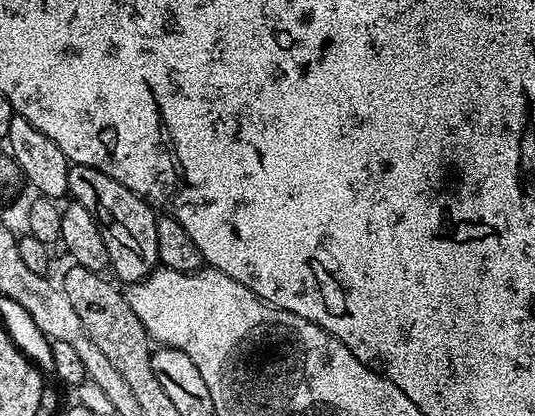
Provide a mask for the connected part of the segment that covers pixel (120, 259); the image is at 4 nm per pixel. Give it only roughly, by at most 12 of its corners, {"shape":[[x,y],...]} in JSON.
{"shape":[[71,165],[88,208],[122,284],[159,265],[155,207],[124,184]]}

